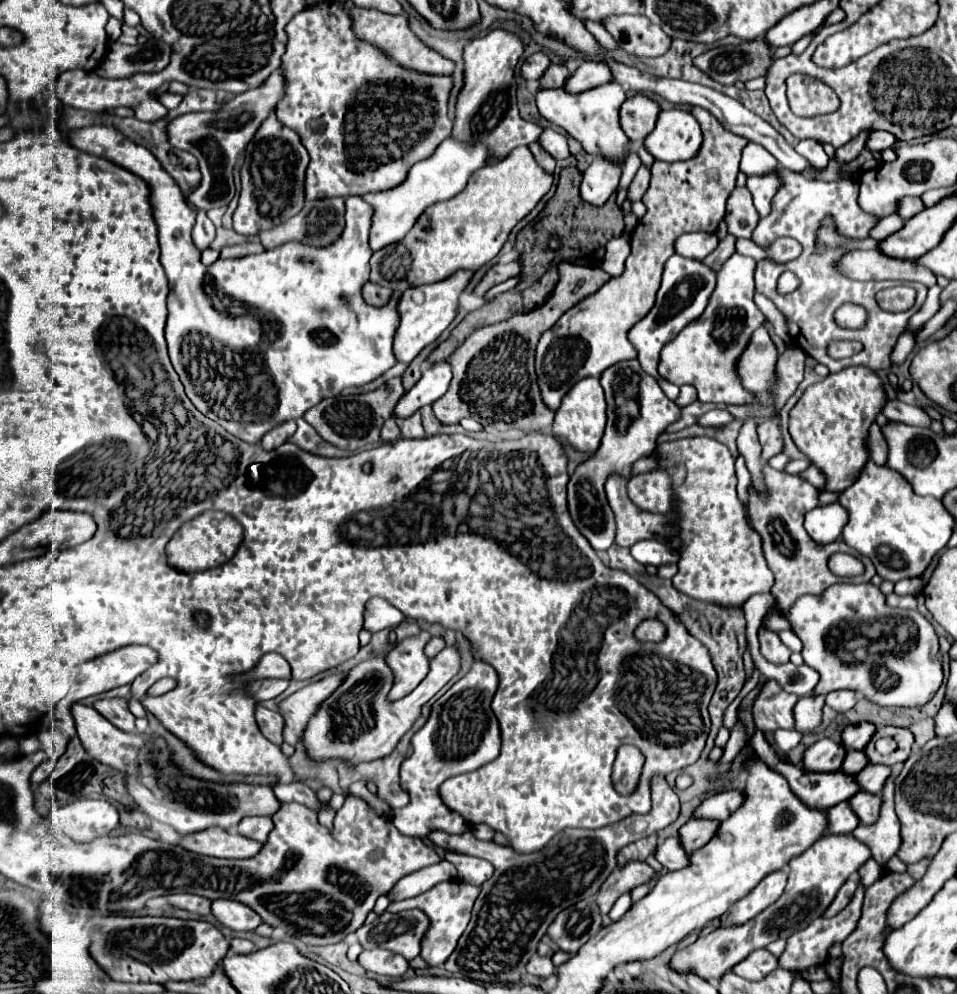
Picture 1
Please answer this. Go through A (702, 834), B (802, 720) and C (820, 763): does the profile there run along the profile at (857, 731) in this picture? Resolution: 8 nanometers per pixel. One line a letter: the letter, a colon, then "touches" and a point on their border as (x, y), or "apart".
A: apart
B: apart
C: touches (842, 744)

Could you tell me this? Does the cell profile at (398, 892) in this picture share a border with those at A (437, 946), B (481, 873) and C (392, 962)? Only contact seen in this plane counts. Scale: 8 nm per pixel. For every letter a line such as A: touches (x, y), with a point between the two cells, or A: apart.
A: touches (425, 891)
B: touches (452, 865)
C: apart

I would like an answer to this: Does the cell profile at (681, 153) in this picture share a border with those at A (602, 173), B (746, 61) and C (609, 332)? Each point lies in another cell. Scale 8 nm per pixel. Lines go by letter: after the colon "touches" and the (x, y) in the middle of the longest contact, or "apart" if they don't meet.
A: apart
B: apart
C: touches (700, 144)

